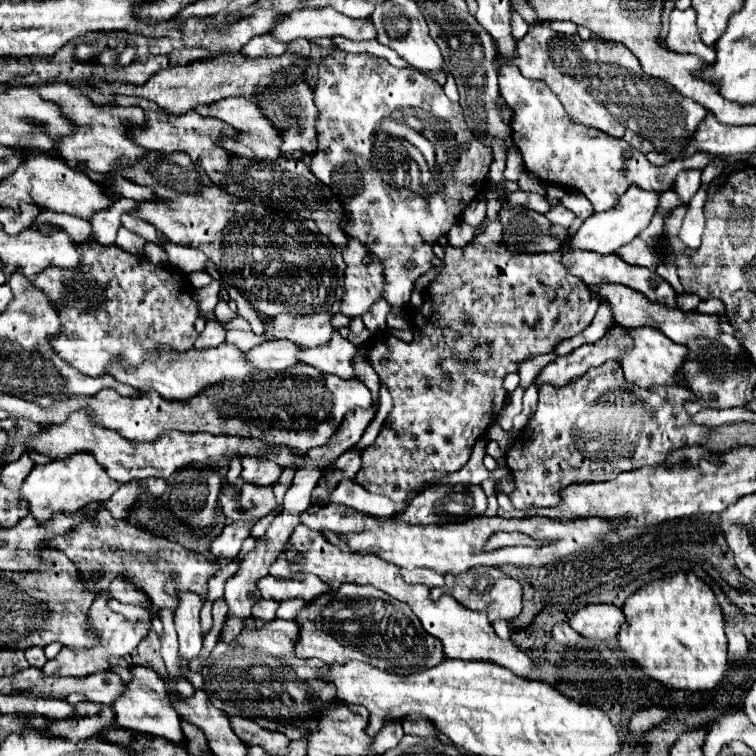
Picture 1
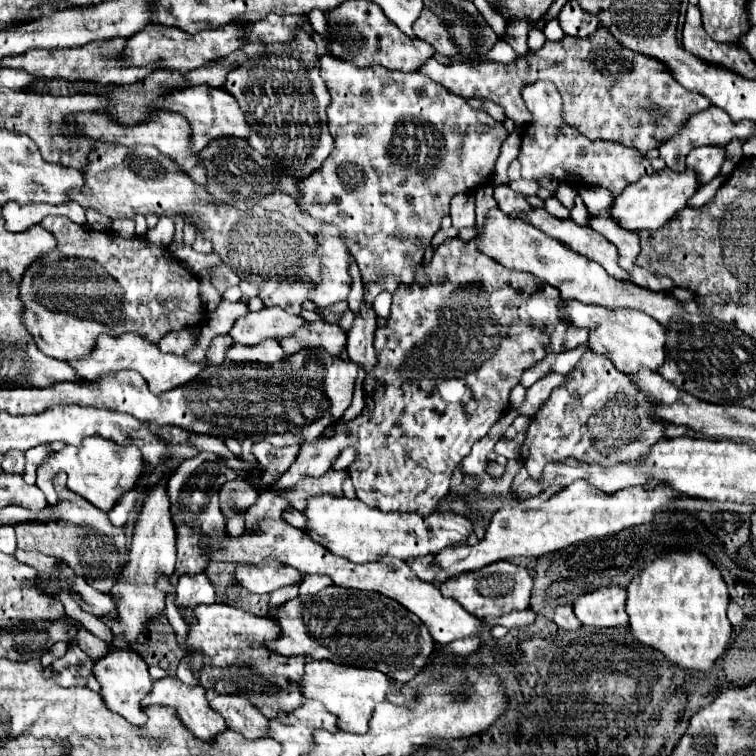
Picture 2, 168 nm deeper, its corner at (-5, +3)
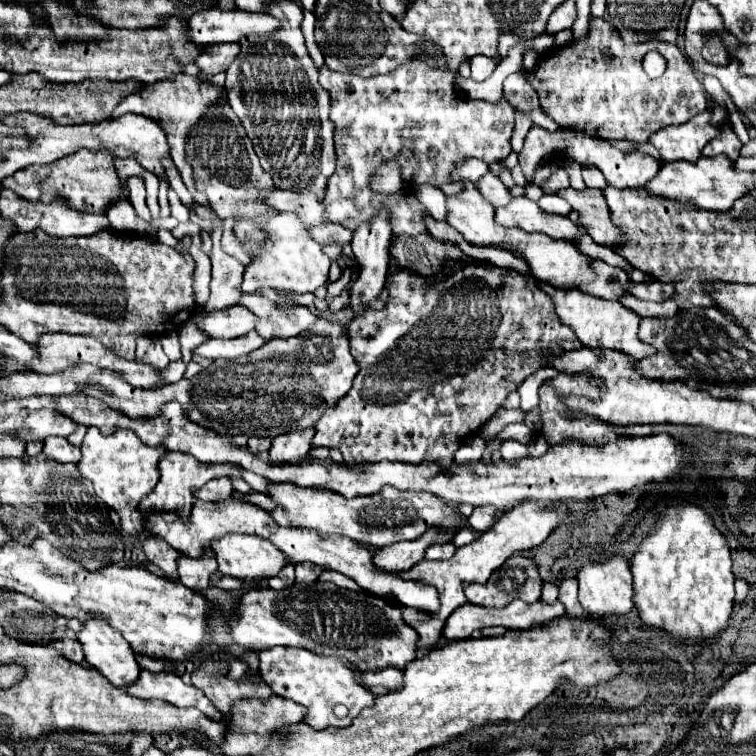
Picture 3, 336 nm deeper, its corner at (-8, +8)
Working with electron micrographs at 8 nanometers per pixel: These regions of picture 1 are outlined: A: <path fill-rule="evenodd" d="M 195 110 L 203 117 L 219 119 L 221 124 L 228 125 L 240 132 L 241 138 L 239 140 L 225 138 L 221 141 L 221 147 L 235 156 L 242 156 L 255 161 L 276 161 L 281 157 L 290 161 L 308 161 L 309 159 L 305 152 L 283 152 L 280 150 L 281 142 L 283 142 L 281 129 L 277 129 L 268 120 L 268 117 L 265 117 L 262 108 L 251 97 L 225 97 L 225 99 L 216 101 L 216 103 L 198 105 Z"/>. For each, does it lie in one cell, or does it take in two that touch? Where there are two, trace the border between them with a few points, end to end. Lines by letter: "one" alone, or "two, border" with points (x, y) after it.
A: one

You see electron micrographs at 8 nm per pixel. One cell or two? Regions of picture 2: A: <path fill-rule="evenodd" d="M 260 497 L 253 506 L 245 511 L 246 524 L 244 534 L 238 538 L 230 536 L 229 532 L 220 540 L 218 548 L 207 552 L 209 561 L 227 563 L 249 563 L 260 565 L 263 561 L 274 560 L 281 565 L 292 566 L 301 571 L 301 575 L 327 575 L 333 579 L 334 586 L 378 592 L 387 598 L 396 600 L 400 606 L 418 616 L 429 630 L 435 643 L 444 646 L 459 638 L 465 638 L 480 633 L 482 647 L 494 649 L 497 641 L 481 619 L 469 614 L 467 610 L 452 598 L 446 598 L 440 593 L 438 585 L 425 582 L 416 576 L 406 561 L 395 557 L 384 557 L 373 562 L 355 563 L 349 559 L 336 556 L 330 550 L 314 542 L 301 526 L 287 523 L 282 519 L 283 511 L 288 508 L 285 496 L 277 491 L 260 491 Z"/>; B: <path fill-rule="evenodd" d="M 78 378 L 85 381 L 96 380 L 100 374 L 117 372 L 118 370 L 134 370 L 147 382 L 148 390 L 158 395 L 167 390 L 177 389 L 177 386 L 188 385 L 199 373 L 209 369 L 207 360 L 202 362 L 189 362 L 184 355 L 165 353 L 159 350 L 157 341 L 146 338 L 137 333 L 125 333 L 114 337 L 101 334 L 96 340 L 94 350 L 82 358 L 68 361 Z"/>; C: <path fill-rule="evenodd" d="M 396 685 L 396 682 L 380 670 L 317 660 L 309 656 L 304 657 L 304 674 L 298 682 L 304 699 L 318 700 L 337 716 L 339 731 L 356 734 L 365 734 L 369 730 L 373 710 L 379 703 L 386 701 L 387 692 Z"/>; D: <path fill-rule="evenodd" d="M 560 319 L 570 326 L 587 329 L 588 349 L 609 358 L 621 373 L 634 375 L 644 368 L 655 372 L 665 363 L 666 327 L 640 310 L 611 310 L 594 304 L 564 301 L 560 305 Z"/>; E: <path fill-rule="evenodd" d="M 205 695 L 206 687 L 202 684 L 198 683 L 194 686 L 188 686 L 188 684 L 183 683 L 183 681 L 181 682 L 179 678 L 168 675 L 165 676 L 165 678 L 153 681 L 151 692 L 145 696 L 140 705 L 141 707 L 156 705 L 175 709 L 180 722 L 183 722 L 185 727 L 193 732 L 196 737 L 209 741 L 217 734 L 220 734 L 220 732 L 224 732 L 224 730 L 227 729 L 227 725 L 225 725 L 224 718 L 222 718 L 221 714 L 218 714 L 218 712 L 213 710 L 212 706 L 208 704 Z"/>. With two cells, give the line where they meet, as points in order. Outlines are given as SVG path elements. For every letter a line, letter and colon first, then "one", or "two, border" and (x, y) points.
A: two, border (281, 519), (264, 518), (254, 531), (245, 532)
B: one
C: one
D: one
E: one

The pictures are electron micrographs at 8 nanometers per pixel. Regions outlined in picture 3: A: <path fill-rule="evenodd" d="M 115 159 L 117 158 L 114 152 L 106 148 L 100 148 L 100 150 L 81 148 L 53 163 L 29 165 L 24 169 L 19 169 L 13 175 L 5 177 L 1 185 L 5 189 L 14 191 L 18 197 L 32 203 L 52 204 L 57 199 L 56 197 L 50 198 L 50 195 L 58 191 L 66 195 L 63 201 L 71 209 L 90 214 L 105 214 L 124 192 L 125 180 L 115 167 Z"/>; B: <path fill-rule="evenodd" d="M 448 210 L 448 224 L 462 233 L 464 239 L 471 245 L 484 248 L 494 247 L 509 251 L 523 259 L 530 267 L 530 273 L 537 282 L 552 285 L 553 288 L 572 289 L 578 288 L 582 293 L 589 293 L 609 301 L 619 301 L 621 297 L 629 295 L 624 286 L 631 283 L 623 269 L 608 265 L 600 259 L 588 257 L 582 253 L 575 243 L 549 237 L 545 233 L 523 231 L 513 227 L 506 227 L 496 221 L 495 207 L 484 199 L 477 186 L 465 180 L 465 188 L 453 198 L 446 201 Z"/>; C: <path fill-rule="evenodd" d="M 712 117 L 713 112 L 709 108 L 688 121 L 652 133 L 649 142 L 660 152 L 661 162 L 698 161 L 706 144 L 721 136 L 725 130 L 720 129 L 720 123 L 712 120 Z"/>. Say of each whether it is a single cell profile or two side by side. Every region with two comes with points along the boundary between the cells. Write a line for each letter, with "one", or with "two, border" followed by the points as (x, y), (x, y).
A: one
B: one
C: one

